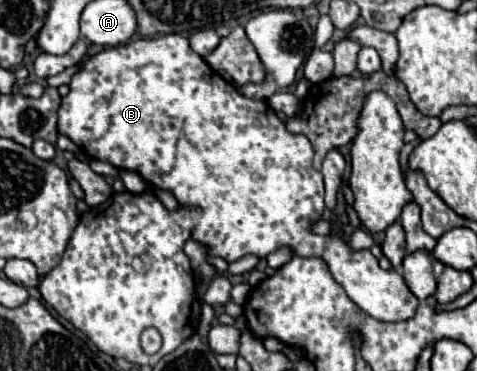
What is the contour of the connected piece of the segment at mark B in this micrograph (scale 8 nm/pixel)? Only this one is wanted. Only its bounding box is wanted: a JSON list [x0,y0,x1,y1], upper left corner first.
[57,33,417,321]

